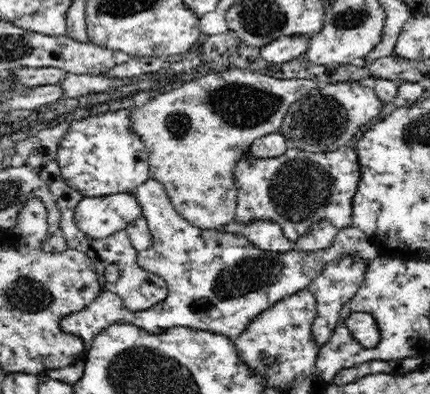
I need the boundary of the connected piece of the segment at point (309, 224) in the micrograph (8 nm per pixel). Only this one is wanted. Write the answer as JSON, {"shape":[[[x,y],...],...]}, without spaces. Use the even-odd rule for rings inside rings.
{"shape":[[[352,146],[325,152],[288,148],[280,156],[244,157],[235,163],[232,171],[237,187],[234,221],[242,226],[250,226],[252,222],[276,223],[293,242],[325,220],[340,231],[348,230],[355,226],[352,211],[362,179],[360,169],[357,152]]]}

